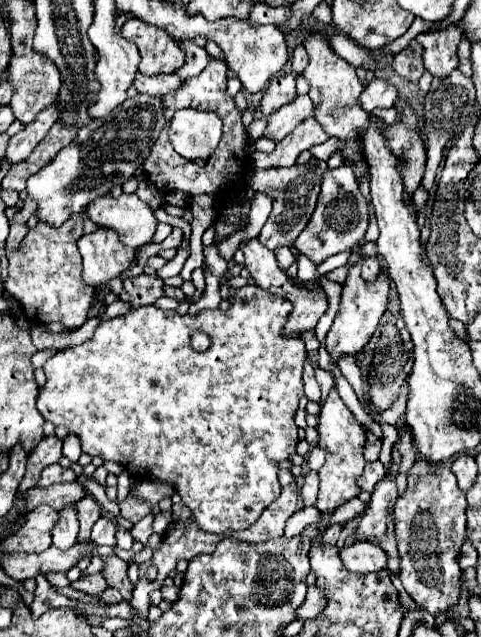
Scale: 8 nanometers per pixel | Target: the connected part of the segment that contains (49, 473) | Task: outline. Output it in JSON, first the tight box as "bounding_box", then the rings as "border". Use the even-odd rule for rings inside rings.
{"bounding_box":[37,464,77,486],"border":[[[51,464],[41,472],[41,478],[37,482],[37,486],[51,486],[55,482],[73,482],[77,476],[73,474],[71,468],[61,468],[59,464]]]}

